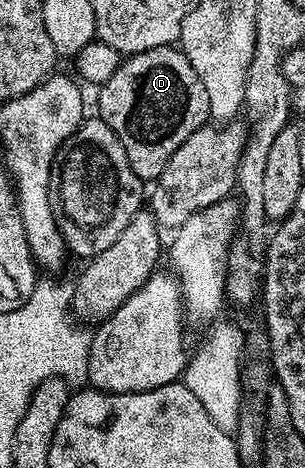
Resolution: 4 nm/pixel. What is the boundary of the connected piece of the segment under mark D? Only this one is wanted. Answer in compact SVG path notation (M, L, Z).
M175 45L150 48L146 52L127 55L121 61L118 72L110 76L99 87L100 110L98 117L118 136L122 148L126 148L126 160L130 160L130 168L142 180L154 180L166 168L170 156L182 148L185 140L199 126L207 126L210 122L210 98L206 94L205 85L198 78L190 60Z

